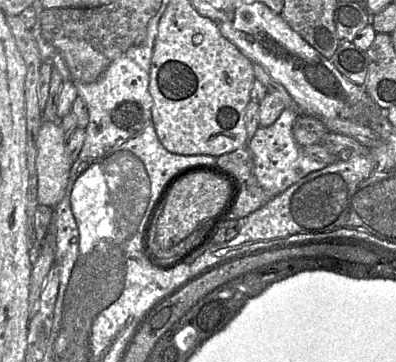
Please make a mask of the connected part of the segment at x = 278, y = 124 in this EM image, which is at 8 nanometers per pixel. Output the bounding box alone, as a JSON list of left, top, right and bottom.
[247,109,328,197]

